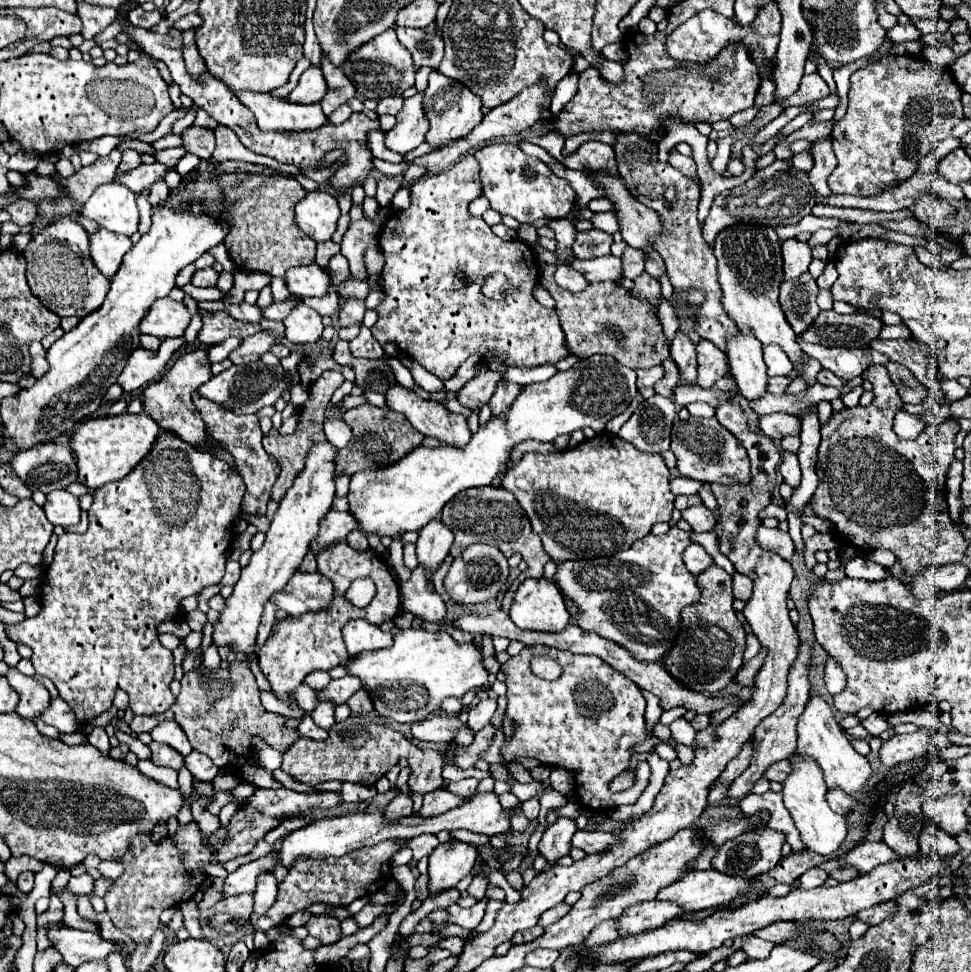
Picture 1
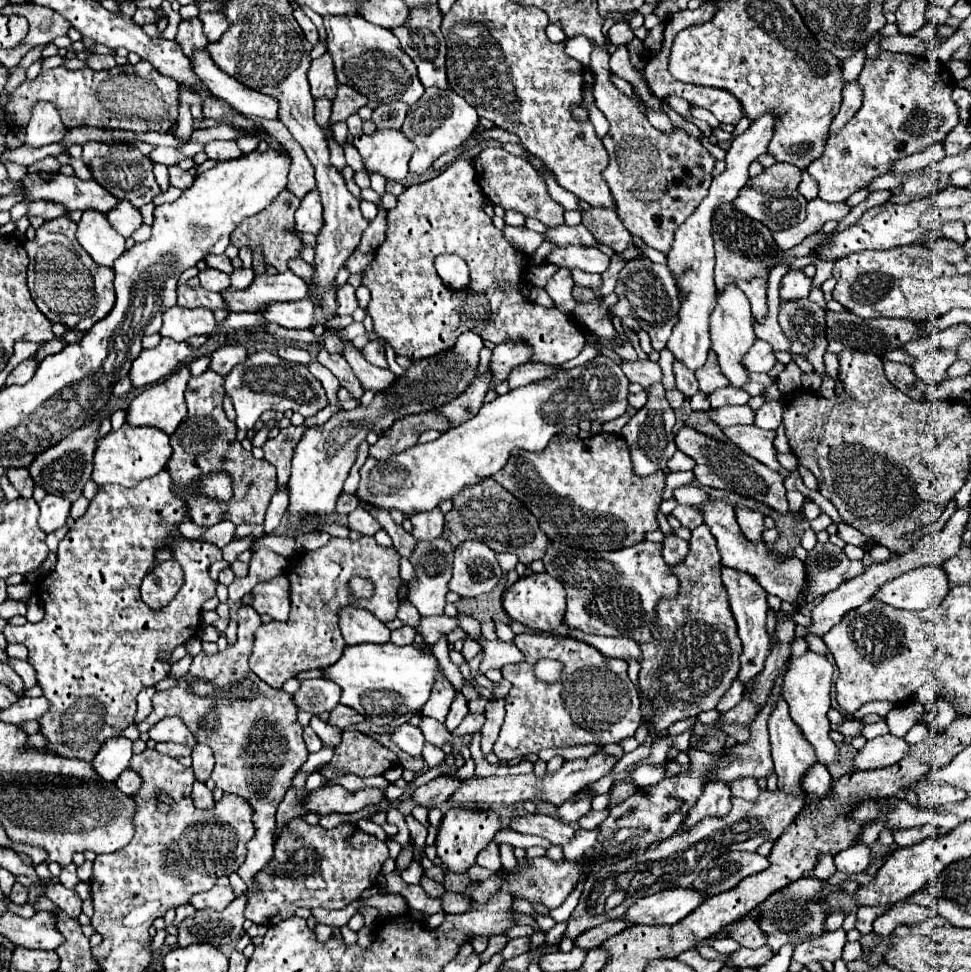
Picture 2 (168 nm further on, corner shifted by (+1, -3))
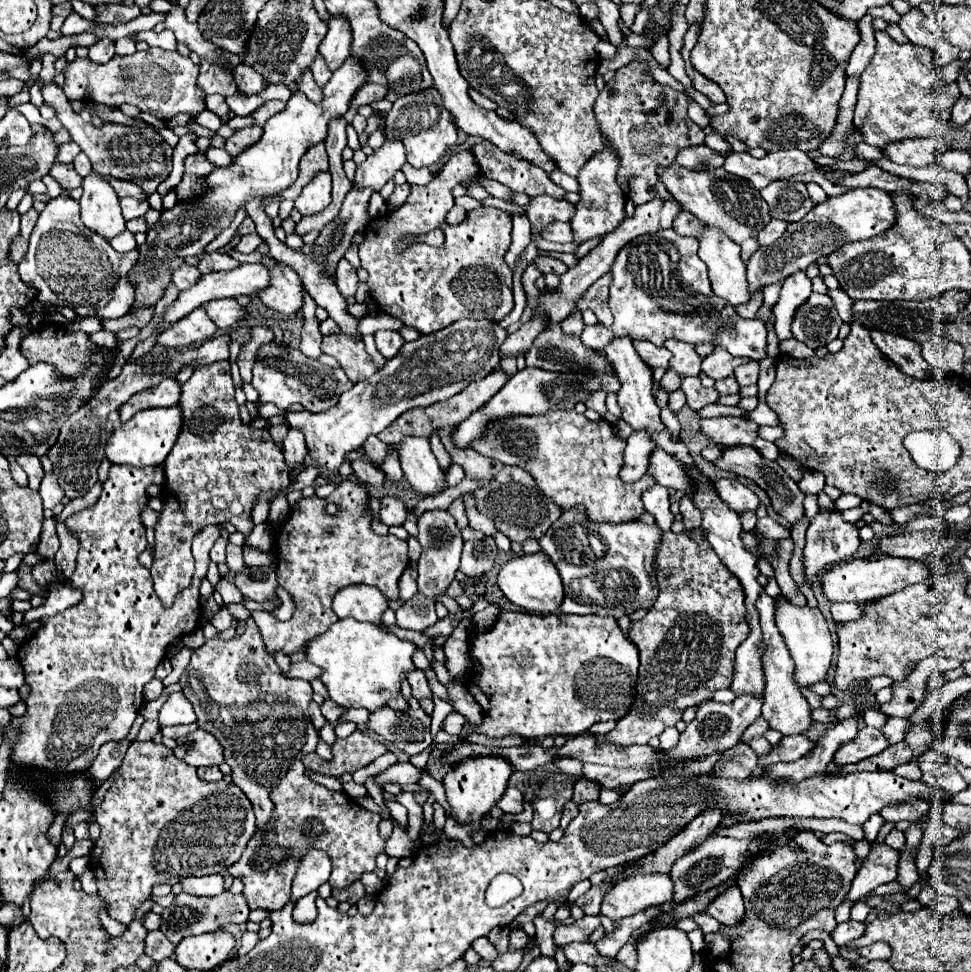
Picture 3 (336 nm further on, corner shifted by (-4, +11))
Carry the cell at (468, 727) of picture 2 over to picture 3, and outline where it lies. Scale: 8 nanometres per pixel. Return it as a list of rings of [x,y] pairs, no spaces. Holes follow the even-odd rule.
[[[452,712],[452,714],[448,714],[446,720],[444,720],[444,730],[446,730],[448,734],[452,734],[452,736],[454,736],[454,734],[460,734],[464,722],[466,722],[464,716],[460,716],[458,712]]]

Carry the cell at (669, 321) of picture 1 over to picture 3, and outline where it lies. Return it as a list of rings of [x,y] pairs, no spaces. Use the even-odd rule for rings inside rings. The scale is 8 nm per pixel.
[[[668,366],[666,368],[666,374],[664,374],[664,378],[660,380],[660,386],[664,388],[664,390],[668,390],[668,392],[674,392],[676,388],[680,388],[680,376],[676,376],[674,372],[672,372],[672,368]]]

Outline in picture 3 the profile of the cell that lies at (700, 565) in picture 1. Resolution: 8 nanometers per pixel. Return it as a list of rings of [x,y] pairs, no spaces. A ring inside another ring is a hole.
[[[654,486],[650,490],[644,492],[642,496],[642,502],[644,502],[644,508],[646,512],[654,514],[656,518],[656,524],[666,532],[672,528],[674,524],[674,514],[670,512],[670,502],[668,502],[668,488],[664,486]]]

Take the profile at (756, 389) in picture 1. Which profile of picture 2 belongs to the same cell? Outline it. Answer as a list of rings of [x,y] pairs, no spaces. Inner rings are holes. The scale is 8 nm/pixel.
[[[735,284],[725,286],[723,290],[717,290],[715,296],[717,296],[717,304],[711,310],[711,322],[709,322],[711,350],[719,356],[719,364],[723,368],[723,374],[731,380],[731,386],[741,388],[747,382],[747,370],[743,370],[743,366],[739,366],[739,358],[743,358],[743,354],[747,354],[747,350],[751,348],[751,342],[755,342],[751,306],[749,306],[743,290],[739,290]]]

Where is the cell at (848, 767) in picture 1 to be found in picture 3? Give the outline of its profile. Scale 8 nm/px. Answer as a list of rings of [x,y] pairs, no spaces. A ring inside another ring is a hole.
[[[784,596],[778,600],[778,610],[776,610],[776,626],[780,634],[784,636],[784,642],[788,646],[788,652],[794,660],[794,682],[800,688],[810,688],[818,682],[824,682],[830,670],[832,654],[834,654],[834,642],[828,632],[828,624],[824,616],[820,614],[818,608],[798,608],[792,602],[788,602]]]

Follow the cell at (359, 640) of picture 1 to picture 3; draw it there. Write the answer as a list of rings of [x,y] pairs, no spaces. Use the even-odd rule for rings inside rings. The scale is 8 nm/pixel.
[[[352,584],[348,588],[342,588],[334,596],[334,612],[338,614],[338,618],[354,618],[380,624],[386,608],[386,596],[378,588],[366,584]]]

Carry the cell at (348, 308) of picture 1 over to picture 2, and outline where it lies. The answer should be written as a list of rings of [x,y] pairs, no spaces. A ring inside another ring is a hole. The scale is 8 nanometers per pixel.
[[[343,284],[339,290],[337,290],[337,302],[339,302],[339,308],[337,308],[337,314],[343,316],[343,314],[353,314],[355,308],[357,308],[357,298],[355,298],[355,288],[351,284]]]

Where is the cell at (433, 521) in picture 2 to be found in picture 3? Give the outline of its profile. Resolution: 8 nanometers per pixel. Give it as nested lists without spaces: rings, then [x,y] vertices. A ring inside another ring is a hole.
[[[406,438],[398,452],[406,482],[414,488],[414,492],[420,496],[438,496],[446,490],[444,472],[430,450],[428,438]]]

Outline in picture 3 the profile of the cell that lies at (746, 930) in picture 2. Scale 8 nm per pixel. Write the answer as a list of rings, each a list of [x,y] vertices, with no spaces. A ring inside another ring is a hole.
[[[734,886],[726,892],[722,892],[708,908],[706,914],[720,920],[724,926],[736,926],[740,920],[744,920],[744,898],[740,896],[740,890]]]

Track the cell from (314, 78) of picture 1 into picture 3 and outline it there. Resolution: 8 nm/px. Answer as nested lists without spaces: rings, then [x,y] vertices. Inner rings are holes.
[[[340,16],[330,18],[328,34],[324,36],[318,48],[318,54],[324,58],[330,72],[334,72],[336,68],[340,68],[340,64],[346,62],[346,58],[350,56],[350,42],[352,42],[352,30],[348,22]]]

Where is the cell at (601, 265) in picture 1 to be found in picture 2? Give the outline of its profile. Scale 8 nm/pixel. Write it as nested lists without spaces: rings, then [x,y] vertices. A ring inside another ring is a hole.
[[[569,244],[569,246],[555,246],[547,254],[547,262],[555,266],[565,266],[565,268],[581,268],[585,272],[605,272],[609,266],[609,256],[599,252],[593,246],[579,246],[579,244]]]

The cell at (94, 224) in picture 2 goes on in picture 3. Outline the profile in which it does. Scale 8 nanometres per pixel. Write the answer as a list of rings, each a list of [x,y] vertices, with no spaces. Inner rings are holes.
[[[92,172],[82,182],[84,194],[80,198],[82,222],[92,232],[104,236],[104,240],[112,240],[126,230],[126,220],[122,218],[120,204],[116,192],[102,180],[100,174]]]

